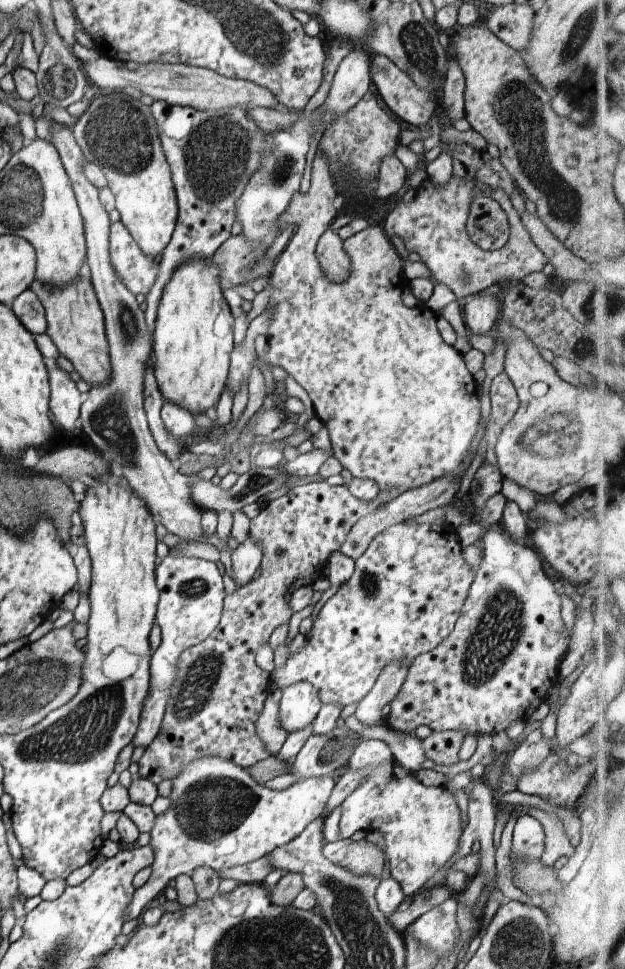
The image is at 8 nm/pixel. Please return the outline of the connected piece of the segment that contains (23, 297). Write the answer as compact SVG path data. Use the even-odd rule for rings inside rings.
M32 289L25 290L13 302L13 311L33 336L47 332L47 316L39 296Z

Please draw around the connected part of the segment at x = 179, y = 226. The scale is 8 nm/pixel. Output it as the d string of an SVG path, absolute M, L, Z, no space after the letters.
M154 101L150 106L157 124L158 136L171 170L171 179L177 196L177 221L170 242L161 254L157 280L145 296L142 305L145 322L149 331L153 332L157 306L164 287L180 267L188 259L210 259L211 256L231 237L230 230L237 218L237 200L242 196L251 176L260 168L261 153L265 148L267 132L262 130L249 115L246 108L232 107L215 111L199 111L195 108Z

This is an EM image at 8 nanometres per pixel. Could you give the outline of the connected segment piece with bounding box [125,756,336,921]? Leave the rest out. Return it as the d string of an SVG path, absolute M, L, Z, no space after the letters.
M200 757L195 761L189 762L189 765L186 765L181 773L172 779L172 792L170 792L170 806L167 810L156 815L156 820L154 826L150 833L149 845L151 846L154 858L153 863L151 864L151 875L150 878L146 881L144 886L135 889L133 897L130 899L128 906L125 908L125 917L127 920L134 920L142 914L142 910L152 902L155 898L158 898L161 893L168 887L168 882L175 879L179 874L190 874L195 868L198 867L212 867L215 871L225 871L232 867L237 867L240 865L245 865L254 861L257 861L259 858L262 858L264 855L269 855L275 848L280 848L282 845L288 844L291 840L294 840L297 836L300 836L304 829L318 817L325 814L325 806L327 805L328 799L330 798L332 789L336 783L336 776L321 776L321 777L308 777L301 782L290 786L290 788L283 791L275 791L267 788L265 785L261 785L255 781L255 778L251 775L248 767L239 767L237 764L230 762L229 760L220 758L220 757Z

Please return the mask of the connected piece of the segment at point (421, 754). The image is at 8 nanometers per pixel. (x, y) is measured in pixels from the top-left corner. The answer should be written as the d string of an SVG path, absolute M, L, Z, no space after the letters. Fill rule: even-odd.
M349 715L345 725L364 739L380 739L392 751L396 762L399 762L407 771L416 773L422 769L422 762L427 758L422 741L414 734L396 732L385 721L374 726L364 726L356 716Z

